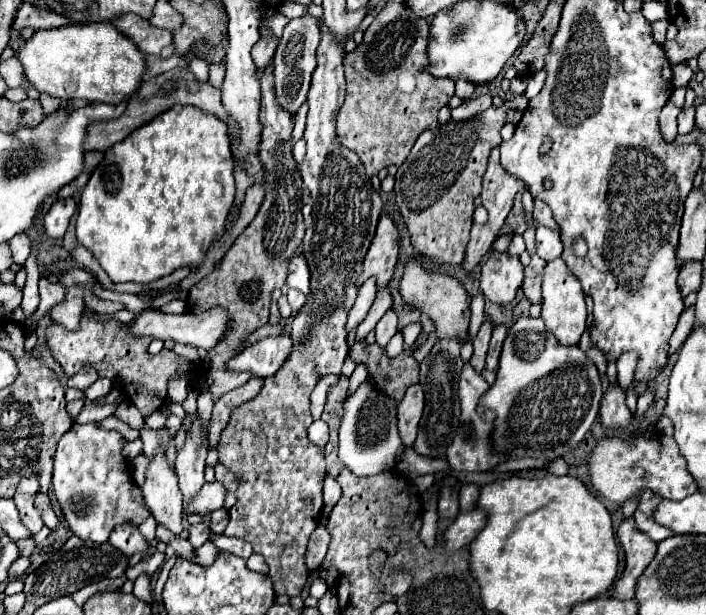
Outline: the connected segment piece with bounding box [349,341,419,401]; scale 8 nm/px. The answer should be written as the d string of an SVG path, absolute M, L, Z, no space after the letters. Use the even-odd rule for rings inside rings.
M363 341L355 343L349 355L355 363L365 363L375 387L385 391L395 401L403 399L407 387L419 383L419 363L411 349L399 353L395 359L389 359L377 343L365 345Z

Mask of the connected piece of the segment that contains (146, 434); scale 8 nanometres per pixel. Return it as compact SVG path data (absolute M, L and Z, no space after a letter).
M149 427L141 429L141 441L143 441L143 449L145 449L145 455L149 459L155 457L155 451L159 447L169 447L170 434L167 429L163 428L161 431L153 431Z

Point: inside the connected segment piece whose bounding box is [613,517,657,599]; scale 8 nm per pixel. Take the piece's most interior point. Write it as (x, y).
(639, 548)

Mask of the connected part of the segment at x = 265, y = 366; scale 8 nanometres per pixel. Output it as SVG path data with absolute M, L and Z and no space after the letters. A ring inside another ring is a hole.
M281 333L277 337L267 337L251 347L245 347L227 363L227 367L235 371L249 371L257 377L269 377L271 373L277 373L279 365L283 365L289 355L291 337L287 333Z

